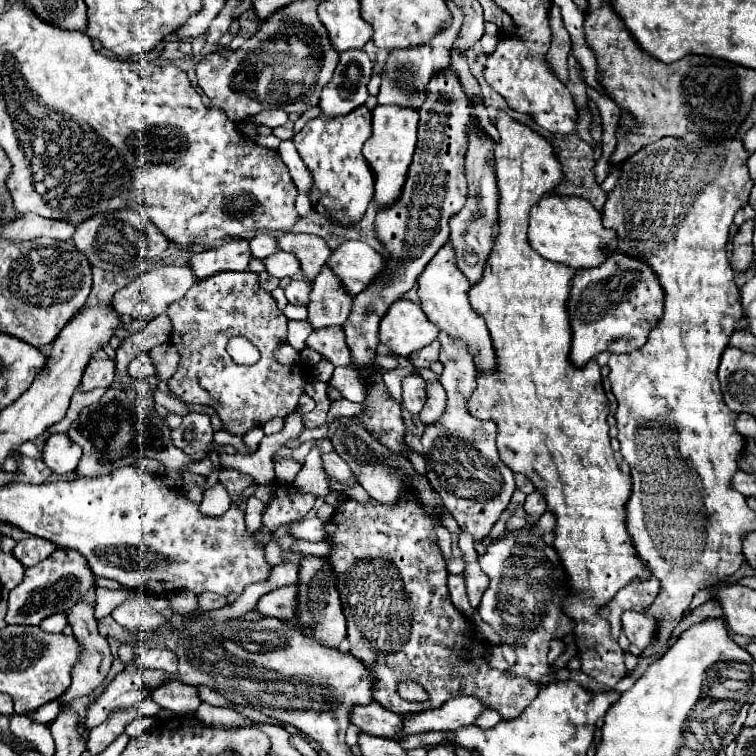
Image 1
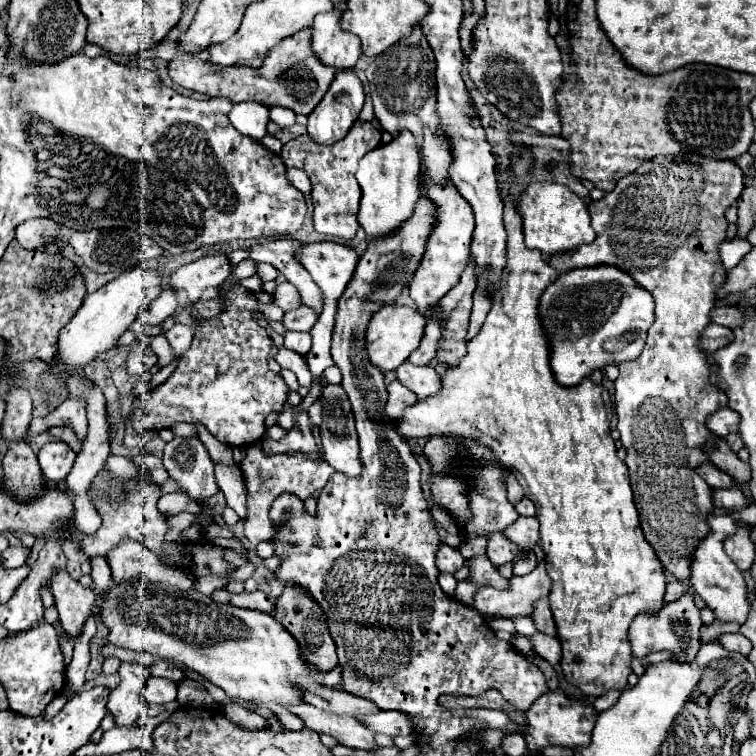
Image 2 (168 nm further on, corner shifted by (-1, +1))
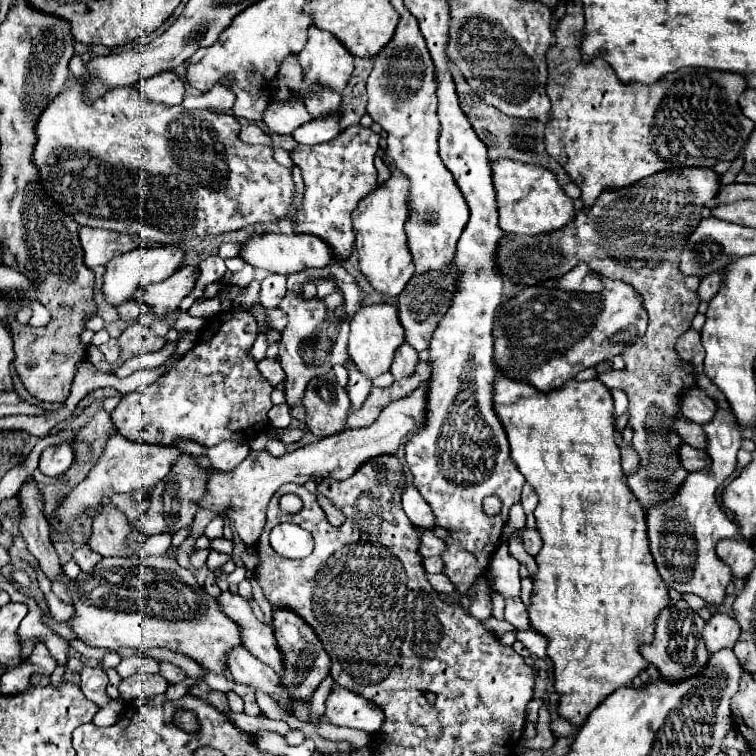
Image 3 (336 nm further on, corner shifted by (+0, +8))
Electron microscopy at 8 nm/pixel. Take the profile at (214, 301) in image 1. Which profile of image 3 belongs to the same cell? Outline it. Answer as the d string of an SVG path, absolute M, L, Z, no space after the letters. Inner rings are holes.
M230 309L210 317L206 325L208 327L202 329L198 335L196 345L166 375L158 377L144 389L122 397L118 407L112 411L112 423L122 437L138 443L158 445L174 445L176 439L190 439L202 445L218 445L226 439L246 443L250 441L250 437L258 437L258 433L266 429L266 413L272 407L270 393L274 387L260 375L256 367L258 363L250 355L250 347L258 337L258 323L254 315L246 309Z

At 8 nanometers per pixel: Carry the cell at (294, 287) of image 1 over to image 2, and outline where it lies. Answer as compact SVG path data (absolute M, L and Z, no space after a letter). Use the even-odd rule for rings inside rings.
M277 284L275 292L273 292L273 304L287 310L287 308L299 308L299 292L295 292L293 284Z

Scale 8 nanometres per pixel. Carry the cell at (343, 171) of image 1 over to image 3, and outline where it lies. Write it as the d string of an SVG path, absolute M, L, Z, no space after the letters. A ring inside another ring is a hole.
M352 125L344 129L334 141L322 145L296 145L290 151L292 161L302 171L302 179L306 185L302 207L296 211L294 231L298 233L312 233L324 239L330 247L334 247L336 259L346 259L354 245L354 231L352 231L352 211L358 201L374 189L376 183L376 167L374 157L378 153L380 135L374 133L370 127Z

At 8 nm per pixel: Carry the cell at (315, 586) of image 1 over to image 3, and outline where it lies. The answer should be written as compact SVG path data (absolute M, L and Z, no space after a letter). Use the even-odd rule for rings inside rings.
M272 607L272 625L274 625L278 647L284 653L284 661L286 661L286 673L282 675L282 683L292 689L294 697L310 699L314 689L330 673L330 655L324 651L322 641L318 639L314 629L306 625L306 621L302 621L302 617L298 617L294 611Z

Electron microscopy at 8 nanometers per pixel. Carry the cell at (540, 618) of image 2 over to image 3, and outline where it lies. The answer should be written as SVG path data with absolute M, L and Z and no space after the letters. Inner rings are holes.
M514 535L509 542L509 552L510 554L517 559L520 563L525 564L529 570L529 577L533 578L537 572L537 565L535 558L529 555L520 539L520 535Z

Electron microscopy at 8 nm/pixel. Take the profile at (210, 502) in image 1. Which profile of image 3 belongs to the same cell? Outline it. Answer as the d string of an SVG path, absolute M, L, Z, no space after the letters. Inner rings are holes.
M168 549L160 555L146 555L146 557L112 557L102 559L90 571L82 571L78 581L68 583L68 593L74 597L74 621L72 629L76 631L78 639L82 639L90 647L104 647L104 649L120 649L120 647L134 647L134 649L170 649L182 655L192 657L198 665L206 671L216 675L228 673L228 653L242 645L240 625L222 613L216 597L210 597L202 585L198 585L194 573L190 569L178 567L178 553L180 549Z

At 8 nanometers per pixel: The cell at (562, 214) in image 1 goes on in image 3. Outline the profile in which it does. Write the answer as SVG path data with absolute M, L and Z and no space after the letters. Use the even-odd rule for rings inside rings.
M498 159L492 167L494 187L498 189L498 213L500 227L506 233L516 235L538 235L550 233L554 229L566 227L566 223L574 221L576 209L574 201L564 193L556 175L544 167L528 165L510 159Z

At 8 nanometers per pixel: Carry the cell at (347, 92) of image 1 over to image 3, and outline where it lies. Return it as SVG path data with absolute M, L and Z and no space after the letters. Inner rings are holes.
M338 109L334 115L312 119L306 125L300 125L292 135L302 145L326 143L326 141L338 137L338 133L340 133L340 121L342 121L342 109Z

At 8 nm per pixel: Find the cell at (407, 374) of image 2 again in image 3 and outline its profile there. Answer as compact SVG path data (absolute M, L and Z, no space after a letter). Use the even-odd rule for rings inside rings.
M404 343L402 347L398 347L398 353L394 355L394 363L392 363L390 371L392 371L394 379L404 379L404 377L414 375L418 363L420 363L420 359L418 359L416 349L412 345Z

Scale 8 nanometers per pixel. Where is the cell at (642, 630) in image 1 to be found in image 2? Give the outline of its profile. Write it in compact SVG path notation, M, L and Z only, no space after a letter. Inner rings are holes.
M685 594L677 602L665 604L659 610L659 614L655 614L655 616L637 616L631 622L629 640L631 640L631 646L633 646L633 654L637 658L645 658L649 652L669 650L677 662L691 662L697 656L697 652L703 644L701 636L699 636L701 626L703 626L703 622L701 622L701 616L699 616L699 608L693 602L693 596Z

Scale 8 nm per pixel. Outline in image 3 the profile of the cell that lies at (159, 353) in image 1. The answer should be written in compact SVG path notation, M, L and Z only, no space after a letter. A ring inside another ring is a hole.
M182 265L174 275L170 275L166 281L142 287L136 293L136 299L150 305L151 312L157 316L150 328L159 336L166 337L168 325L166 315L180 305L180 301L194 289L198 279L198 267L194 265Z

